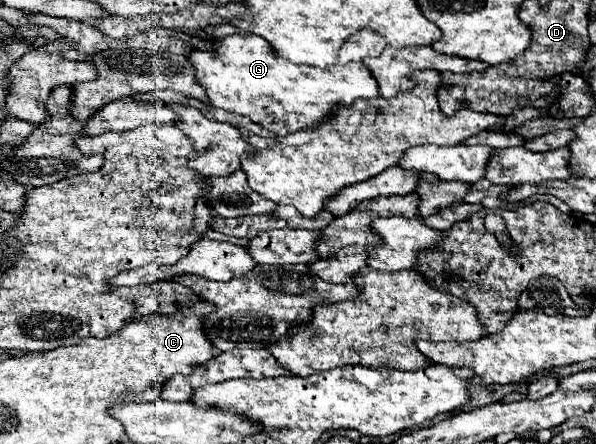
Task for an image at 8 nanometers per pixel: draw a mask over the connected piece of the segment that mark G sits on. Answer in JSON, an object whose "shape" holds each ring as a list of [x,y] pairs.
{"shape":[[[235,34],[215,40],[213,52],[193,50],[189,60],[197,68],[197,78],[215,108],[243,114],[281,138],[335,118],[339,108],[351,106],[357,98],[369,100],[379,96],[379,84],[371,78],[371,70],[367,70],[363,62],[325,68],[295,64],[277,58],[271,44],[251,34]]]}

